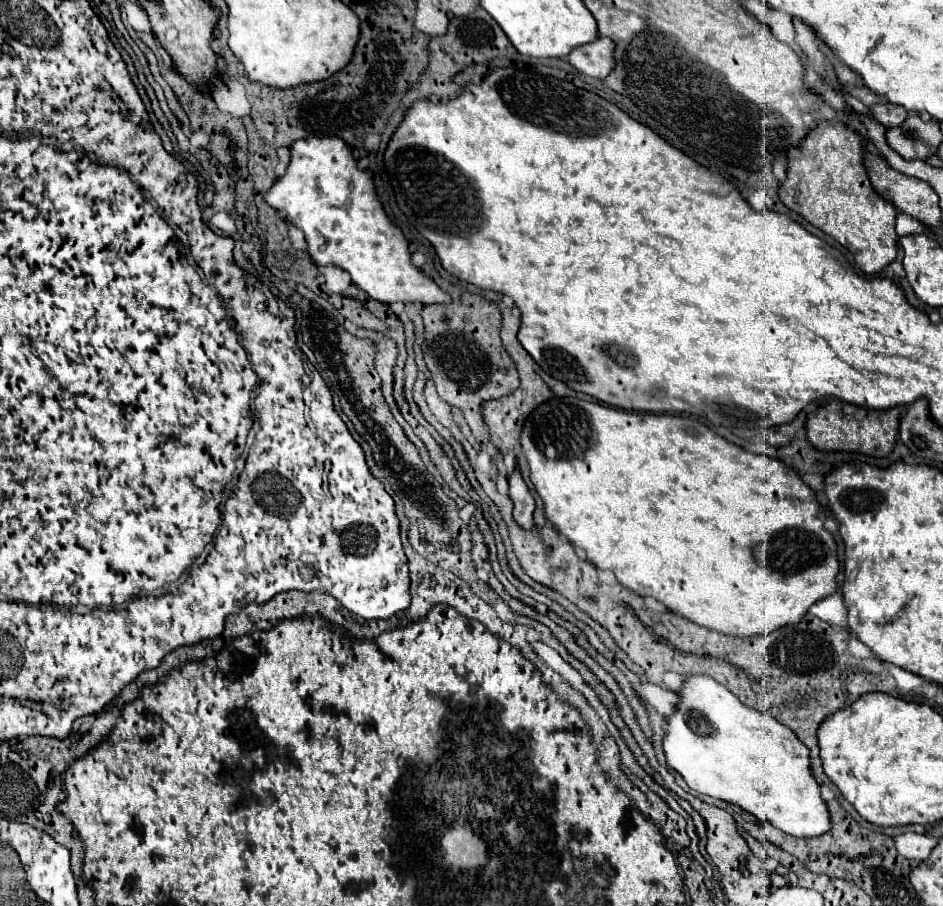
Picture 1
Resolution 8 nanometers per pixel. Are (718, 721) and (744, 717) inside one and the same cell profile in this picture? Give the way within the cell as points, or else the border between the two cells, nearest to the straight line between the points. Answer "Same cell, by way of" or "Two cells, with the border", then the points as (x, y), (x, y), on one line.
Same cell, by way of (731, 721)

